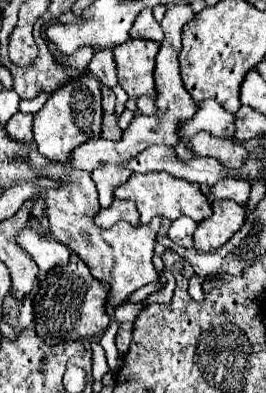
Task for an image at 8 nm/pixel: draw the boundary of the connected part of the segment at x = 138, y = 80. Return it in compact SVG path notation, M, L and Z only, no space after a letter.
M133 38L113 48L119 86L129 94L129 98L139 96L155 98L157 92L153 86L153 68L157 50L159 42L133 40Z

